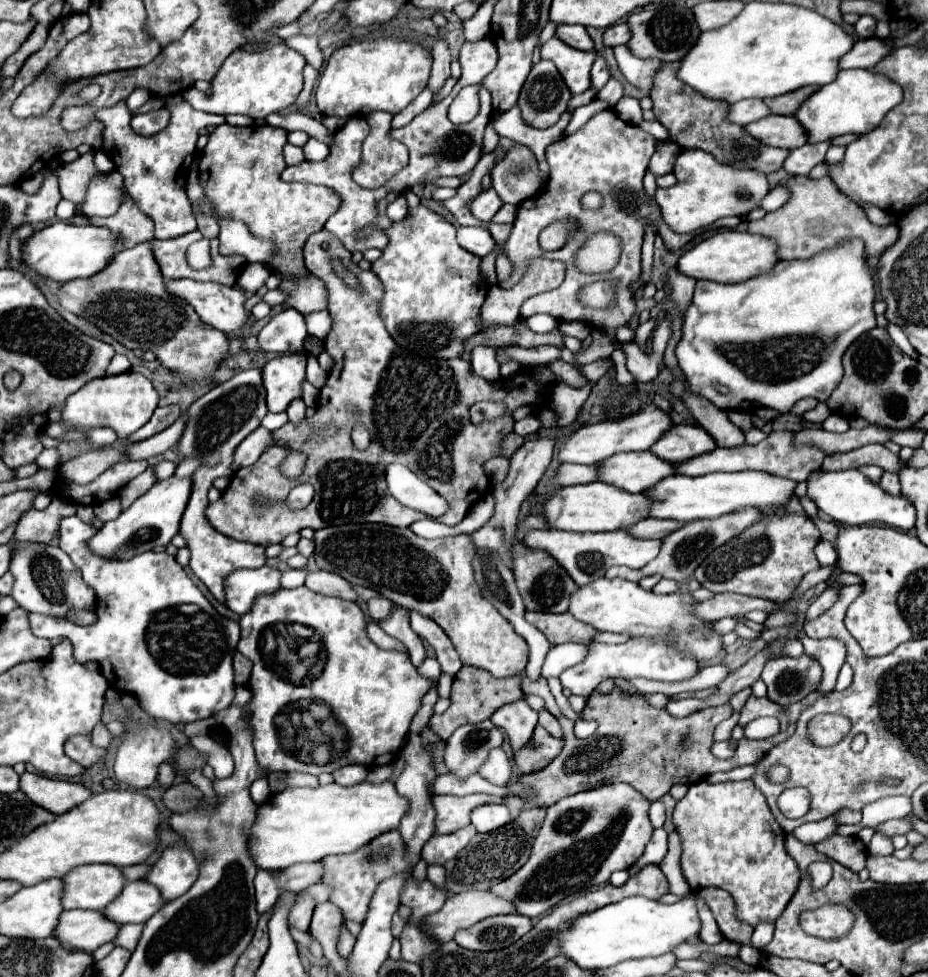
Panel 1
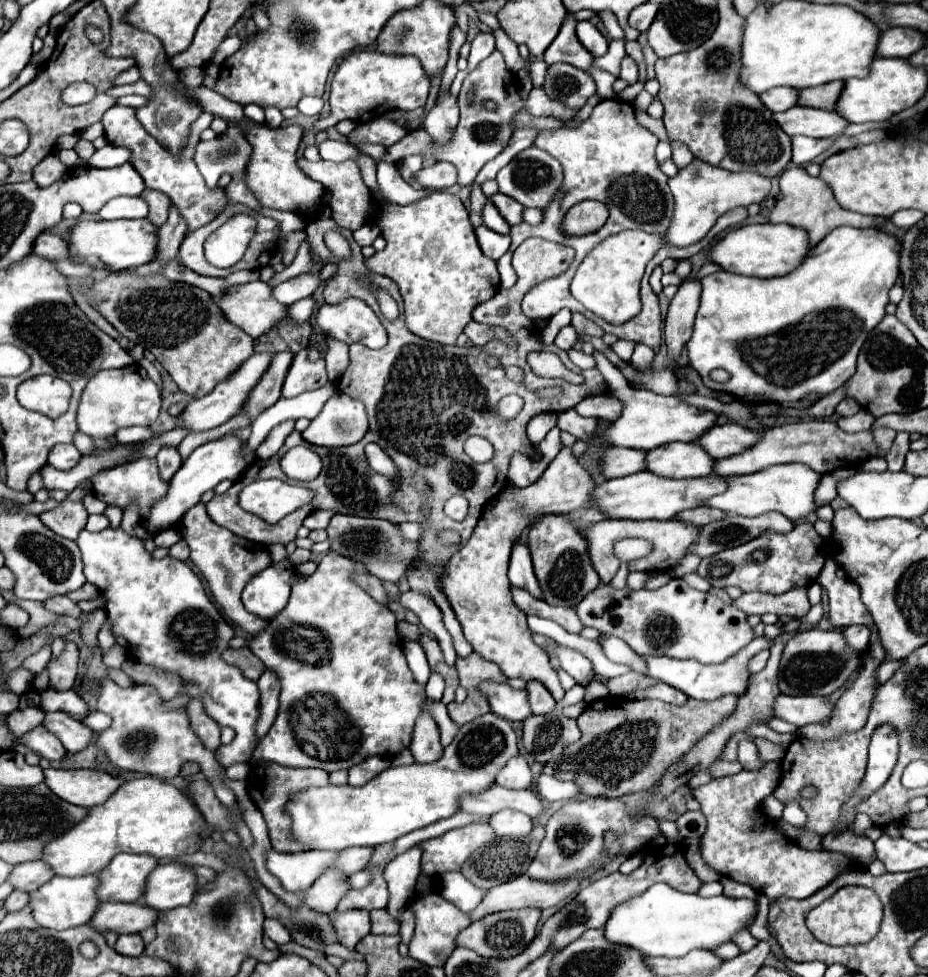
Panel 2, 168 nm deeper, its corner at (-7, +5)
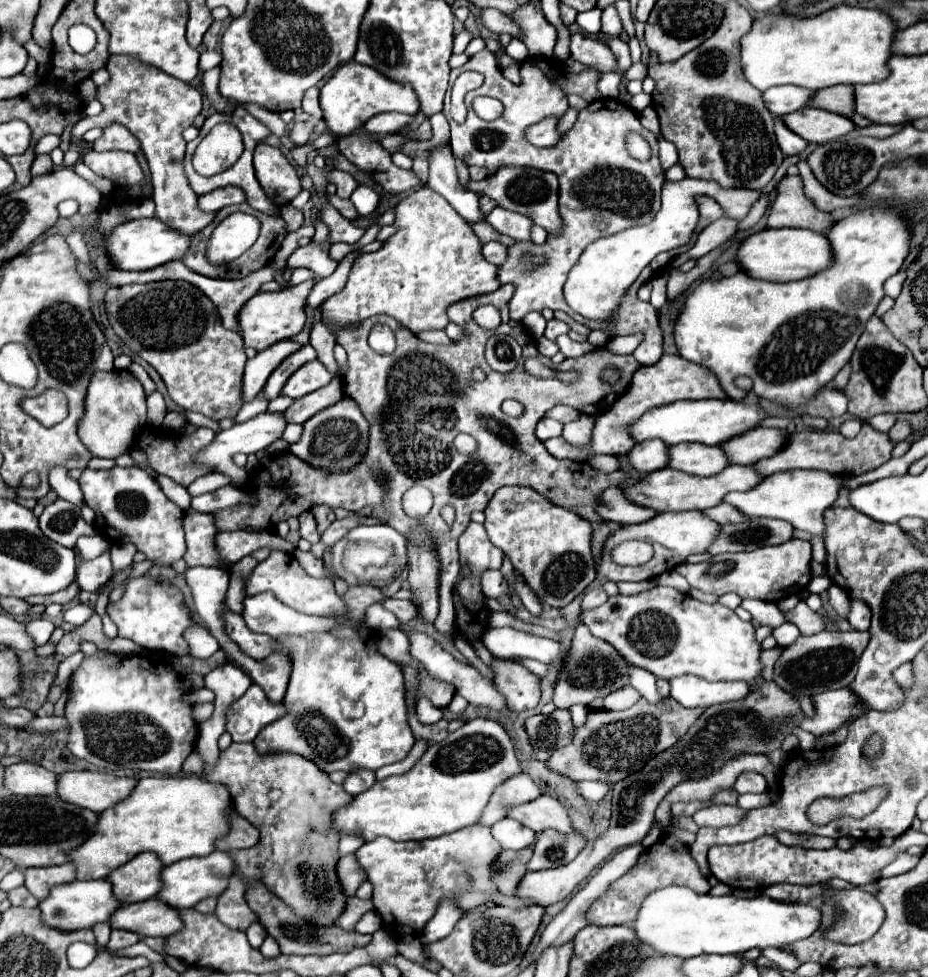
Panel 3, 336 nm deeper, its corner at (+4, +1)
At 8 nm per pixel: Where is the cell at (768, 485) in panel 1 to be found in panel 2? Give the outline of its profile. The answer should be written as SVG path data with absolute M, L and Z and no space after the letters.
M802 463L776 465L776 467L768 467L760 473L730 477L728 481L732 481L732 485L728 487L728 491L712 497L712 501L708 501L708 507L718 507L730 515L744 515L744 517L758 517L762 513L778 511L778 513L786 515L788 519L798 521L818 509L814 491L820 485L820 479L822 479L820 473L812 471L808 465L802 465Z

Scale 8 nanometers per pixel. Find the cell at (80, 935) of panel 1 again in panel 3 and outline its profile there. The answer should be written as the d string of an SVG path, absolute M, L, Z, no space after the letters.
M155 899L121 905L111 915L109 925L111 929L125 929L145 937L169 937L183 927L177 909Z

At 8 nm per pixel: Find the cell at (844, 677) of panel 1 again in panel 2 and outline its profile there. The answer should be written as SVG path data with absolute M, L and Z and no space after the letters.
M902 661L884 662L876 671L876 680L879 684L884 684L888 681L895 671L901 667Z

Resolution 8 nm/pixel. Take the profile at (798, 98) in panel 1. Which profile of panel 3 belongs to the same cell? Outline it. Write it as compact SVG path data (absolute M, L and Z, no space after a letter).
M833 85L829 89L821 89L815 91L809 107L817 107L817 109L825 109L837 115L843 115L847 119L851 119L857 127L867 127L869 121L859 117L853 111L853 85Z

